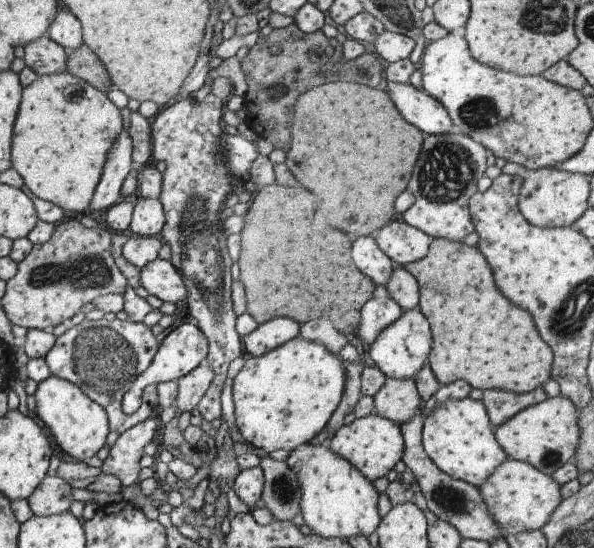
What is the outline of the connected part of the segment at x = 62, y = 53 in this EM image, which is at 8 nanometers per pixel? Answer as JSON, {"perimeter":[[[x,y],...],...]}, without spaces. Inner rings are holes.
{"perimeter":[[[47,33],[25,46],[24,62],[38,77],[67,70],[69,50],[54,42]]]}

